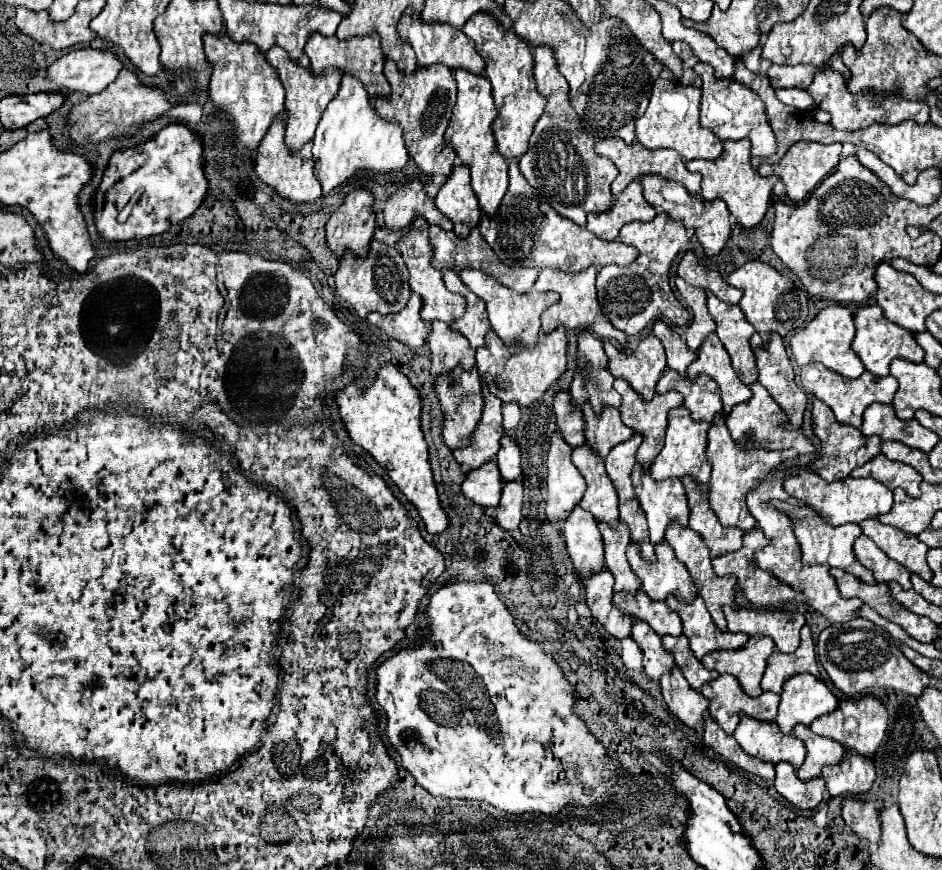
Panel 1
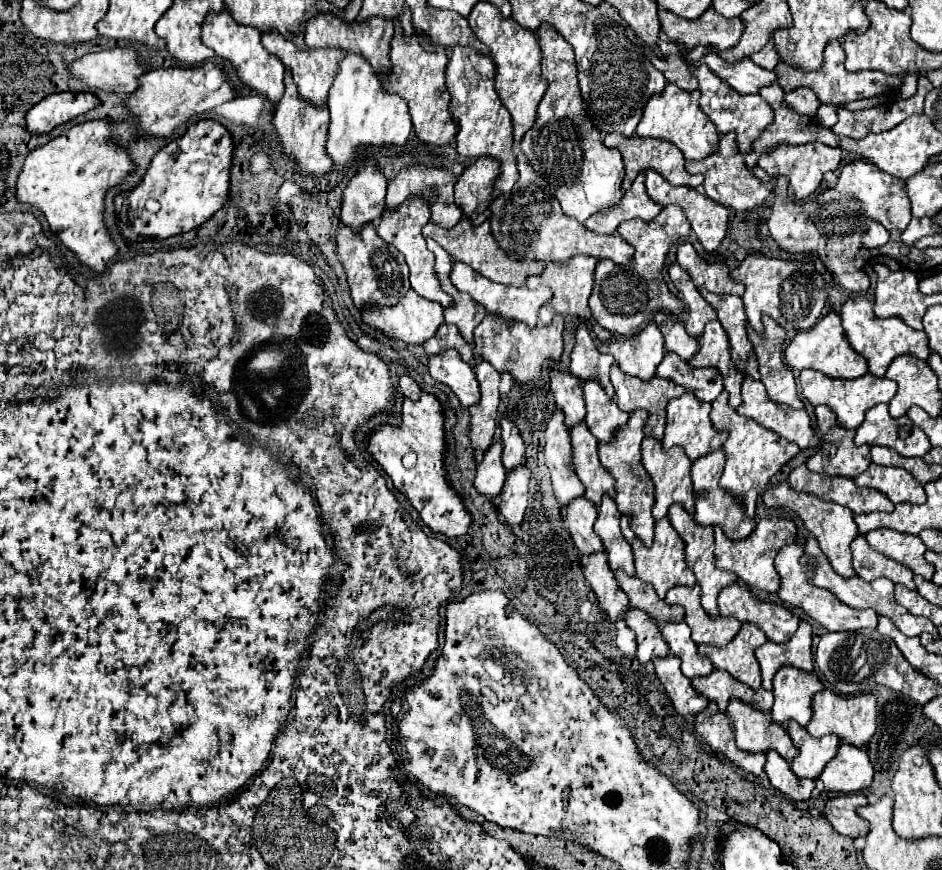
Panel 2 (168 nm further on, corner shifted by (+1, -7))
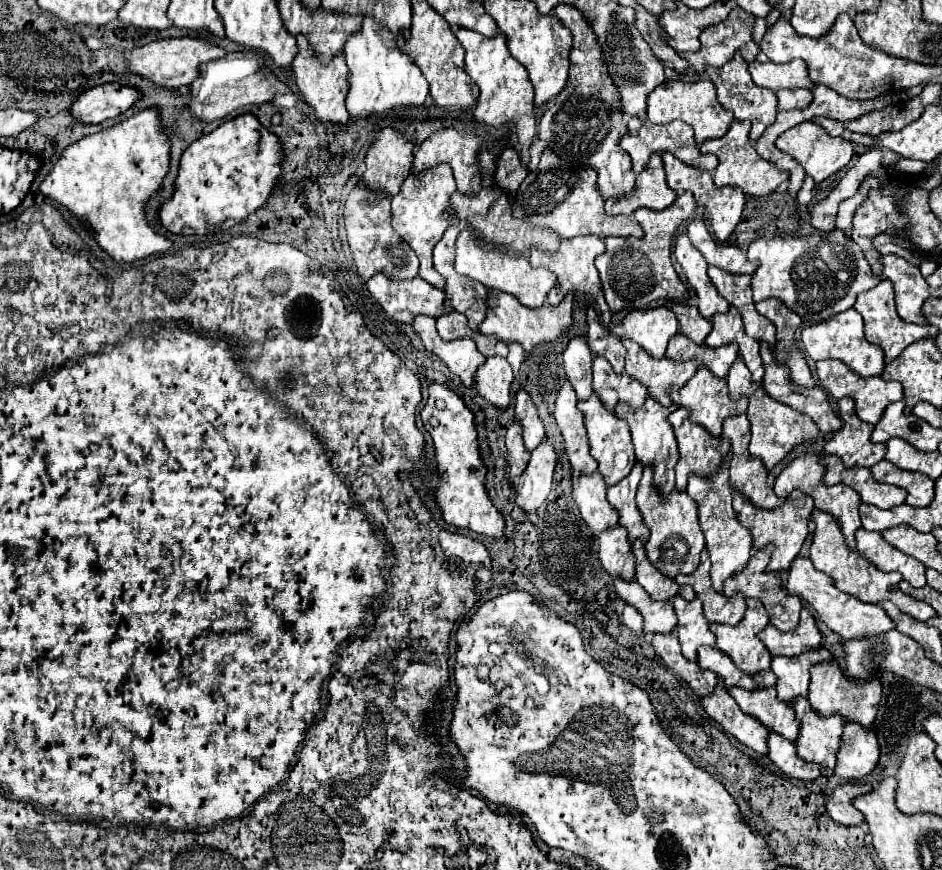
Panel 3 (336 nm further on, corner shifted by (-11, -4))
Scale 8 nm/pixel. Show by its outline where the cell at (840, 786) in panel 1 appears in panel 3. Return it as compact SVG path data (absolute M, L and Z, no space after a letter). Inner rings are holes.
M847 721L837 753L835 775L843 779L863 779L869 775L879 759L879 743L871 729Z

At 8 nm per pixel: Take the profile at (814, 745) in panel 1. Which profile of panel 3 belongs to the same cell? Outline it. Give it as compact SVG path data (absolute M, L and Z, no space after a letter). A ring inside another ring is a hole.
M797 697L797 701L793 701L793 709L801 721L799 737L795 741L799 757L833 771L843 733L843 717L837 713L833 717L821 717L811 709L805 697Z

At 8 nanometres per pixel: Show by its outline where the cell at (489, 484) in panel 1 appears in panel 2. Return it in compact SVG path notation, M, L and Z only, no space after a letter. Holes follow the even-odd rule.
M495 442L483 456L481 464L477 466L477 474L475 474L475 488L479 494L495 498L505 482L507 470L501 462L501 442Z

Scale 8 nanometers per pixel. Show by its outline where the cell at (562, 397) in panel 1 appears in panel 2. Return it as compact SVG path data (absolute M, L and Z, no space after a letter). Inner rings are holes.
M551 370L551 392L555 396L557 408L565 414L565 426L571 430L585 418L585 400L581 392L581 382L569 372Z

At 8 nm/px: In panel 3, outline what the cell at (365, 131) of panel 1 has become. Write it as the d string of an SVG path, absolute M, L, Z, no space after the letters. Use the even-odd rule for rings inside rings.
M365 17L361 29L349 35L345 55L349 67L347 109L353 117L367 117L371 113L391 111L393 107L403 105L423 105L427 101L429 83L425 81L421 69L397 47L395 35L373 17Z

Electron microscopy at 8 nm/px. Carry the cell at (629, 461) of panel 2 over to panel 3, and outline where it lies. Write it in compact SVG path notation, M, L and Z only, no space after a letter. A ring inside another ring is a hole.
M647 397L645 405L641 405L641 409L625 409L625 405L617 405L617 409L615 409L617 417L627 419L627 423L629 423L637 459L643 465L653 465L653 471L655 471L653 485L665 495L669 495L669 491L673 491L673 487L675 487L675 465L677 465L677 441L673 435L673 427L667 421L669 411L671 411L671 407L663 407L653 397Z

